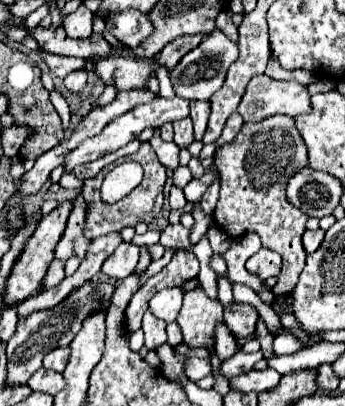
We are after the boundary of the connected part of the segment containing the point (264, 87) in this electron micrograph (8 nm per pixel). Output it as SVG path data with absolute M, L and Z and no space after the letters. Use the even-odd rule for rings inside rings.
M257 75L249 81L237 111L245 121L261 121L271 115L297 117L311 111L309 99L307 87L297 81L277 81Z

